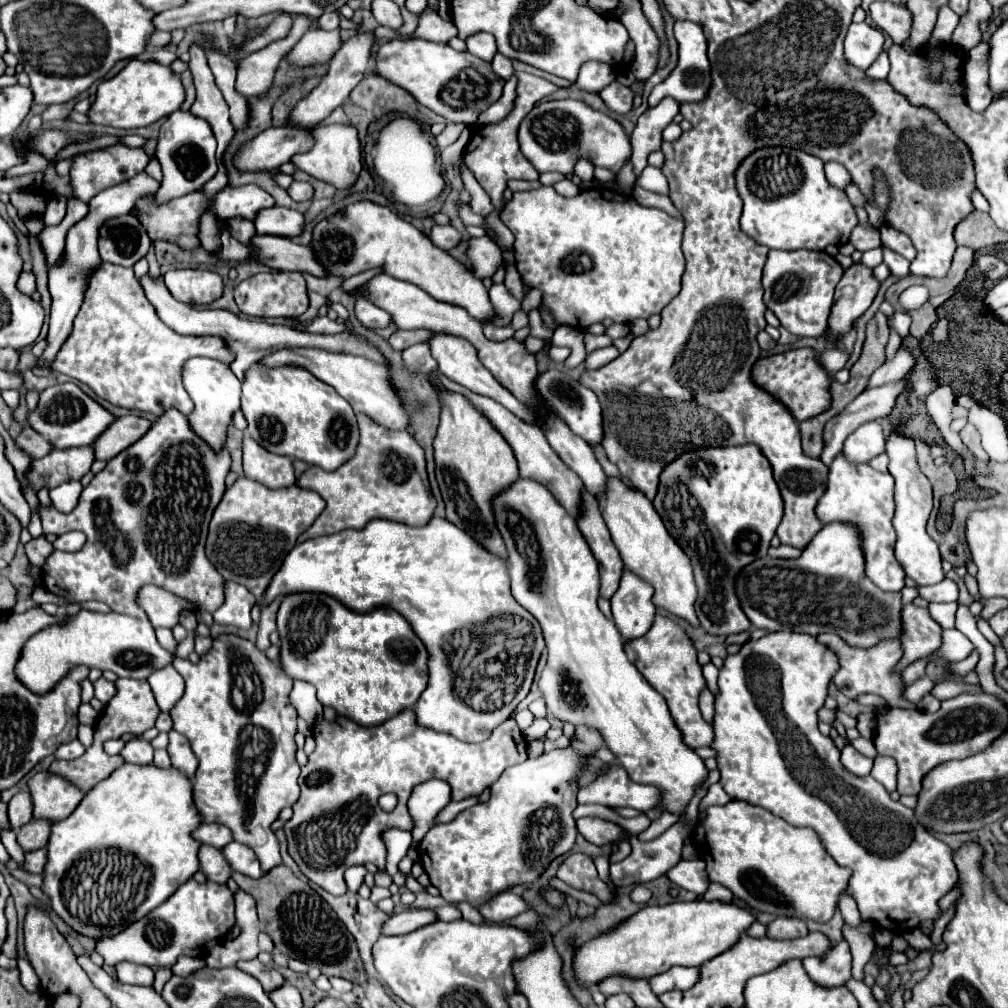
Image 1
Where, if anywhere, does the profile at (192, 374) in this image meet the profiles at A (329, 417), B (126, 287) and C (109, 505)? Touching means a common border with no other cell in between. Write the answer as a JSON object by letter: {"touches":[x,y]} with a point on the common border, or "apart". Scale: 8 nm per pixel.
{"A":{"touches":[240,394]},"B":{"touches":[182,379]},"C":{"touches":[202,436]}}

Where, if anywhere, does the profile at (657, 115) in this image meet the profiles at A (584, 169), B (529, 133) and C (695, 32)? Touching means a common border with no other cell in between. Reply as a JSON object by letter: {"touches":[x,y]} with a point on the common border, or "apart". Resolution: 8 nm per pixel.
{"A":"apart","B":{"touches":[630,147]},"C":{"touches":[668,96]}}

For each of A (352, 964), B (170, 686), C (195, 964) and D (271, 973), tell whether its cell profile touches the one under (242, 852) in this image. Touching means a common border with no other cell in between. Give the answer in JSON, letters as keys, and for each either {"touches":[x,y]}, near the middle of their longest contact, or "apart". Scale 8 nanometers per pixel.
{"A":{"touches":[244,875]},"B":"apart","C":"apart","D":"apart"}

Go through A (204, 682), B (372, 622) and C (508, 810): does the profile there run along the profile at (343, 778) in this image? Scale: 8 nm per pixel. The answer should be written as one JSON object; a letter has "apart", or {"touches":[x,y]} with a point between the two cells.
{"A":{"touches":[299,787]},"B":{"touches":[376,725]},"C":{"touches":[508,767]}}

